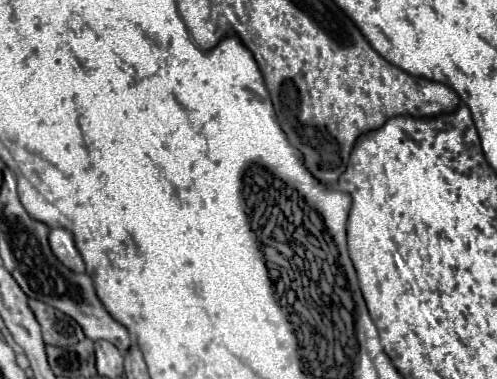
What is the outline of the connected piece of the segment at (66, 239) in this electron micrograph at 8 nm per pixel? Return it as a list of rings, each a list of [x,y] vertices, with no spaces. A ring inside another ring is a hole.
[[[51,228],[49,230],[49,246],[53,254],[73,272],[85,272],[85,264],[81,254],[75,248],[73,234],[65,228]]]

